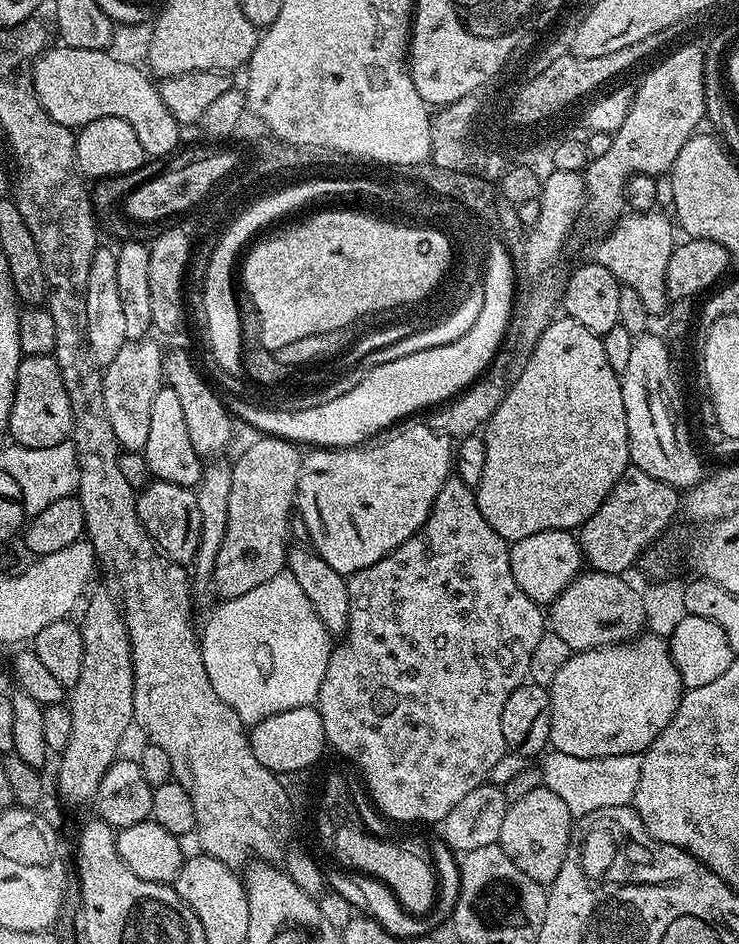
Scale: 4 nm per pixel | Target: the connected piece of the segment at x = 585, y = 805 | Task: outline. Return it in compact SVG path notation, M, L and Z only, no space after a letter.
M552 750L543 757L543 760L544 764L541 763L540 766L543 785L562 799L573 819L582 820L596 809L631 805L635 801L643 760L639 753L582 759Z

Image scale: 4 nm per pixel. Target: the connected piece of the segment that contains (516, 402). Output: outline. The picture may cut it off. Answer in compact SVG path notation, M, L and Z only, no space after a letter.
M557 318L552 325L538 338L534 350L523 361L524 369L520 377L511 381L509 390L502 398L498 410L489 418L482 435L486 446L486 467L482 469L482 478L479 484L475 485L474 491L478 510L486 522L490 522L492 529L499 534L503 540L515 542L526 538L530 534L545 532L551 528L562 528L565 530L576 530L583 526L606 502L606 498L614 490L614 486L622 478L622 474L630 467L628 459L628 431L626 430L626 406L622 402L622 390L620 389L620 378L610 362L606 362L606 350L604 341L596 336L586 326L567 318Z

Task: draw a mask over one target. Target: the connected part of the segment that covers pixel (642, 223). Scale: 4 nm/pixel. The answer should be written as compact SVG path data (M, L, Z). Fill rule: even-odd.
M660 210L650 212L629 211L620 217L596 244L595 263L606 266L621 285L638 294L646 302L649 317L662 317L669 311L670 301L666 290L666 266L670 266L670 254L674 247L672 240L673 221L667 220Z

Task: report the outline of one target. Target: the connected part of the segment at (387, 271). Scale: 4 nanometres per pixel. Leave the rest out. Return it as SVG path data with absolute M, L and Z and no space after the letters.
M316 210L313 216L308 216L305 220L300 220L297 224L292 224L289 228L284 228L281 232L276 232L273 236L266 237L261 244L253 243L247 249L247 252L249 251L248 257L244 260L244 288L248 291L248 296L252 299L253 306L256 307L257 318L260 319L261 345L259 347L269 354L274 354L282 346L295 342L298 338L310 338L310 334L326 334L330 330L338 330L339 328L355 325L357 323L355 320L359 316L368 316L371 312L382 311L383 308L400 308L403 304L419 305L424 292L432 287L437 277L440 276L440 272L453 267L453 241L448 240L444 233L440 236L426 236L426 234L432 233L410 230L409 227L390 226L388 222L380 224L377 220L367 220L361 216L341 215L337 210L333 215L327 215L322 210Z

